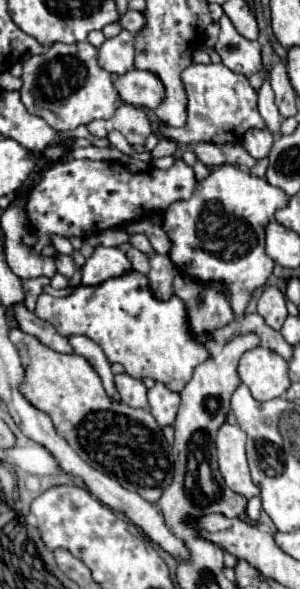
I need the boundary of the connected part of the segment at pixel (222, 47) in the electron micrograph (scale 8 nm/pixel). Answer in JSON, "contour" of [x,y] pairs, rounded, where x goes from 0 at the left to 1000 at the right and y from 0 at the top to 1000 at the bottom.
{"contour":[[[763,29],[730,32],[737,53],[717,87],[737,93],[743,110],[777,124],[803,124],[817,131],[870,121],[870,80],[857,70],[830,70],[790,56]]]}

